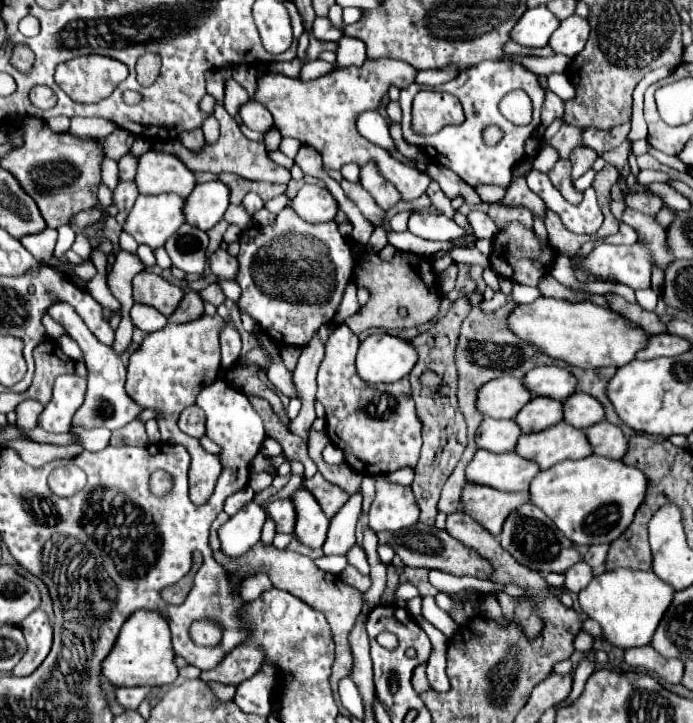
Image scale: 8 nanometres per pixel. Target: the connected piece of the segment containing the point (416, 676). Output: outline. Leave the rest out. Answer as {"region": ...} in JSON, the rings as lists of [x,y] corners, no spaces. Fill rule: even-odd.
{"region":[[[425,663],[419,665],[419,667],[413,671],[411,683],[413,683],[413,689],[415,689],[417,693],[423,693],[423,691],[429,689],[429,683],[427,683],[427,677],[425,677]]]}

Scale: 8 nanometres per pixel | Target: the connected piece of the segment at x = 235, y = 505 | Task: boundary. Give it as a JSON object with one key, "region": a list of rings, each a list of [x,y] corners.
{"region":[[[245,487],[245,489],[237,491],[237,493],[233,493],[233,495],[227,499],[225,513],[227,513],[227,515],[235,515],[239,509],[243,509],[247,503],[253,501],[253,495],[255,495],[255,493],[253,493],[251,487]]]}

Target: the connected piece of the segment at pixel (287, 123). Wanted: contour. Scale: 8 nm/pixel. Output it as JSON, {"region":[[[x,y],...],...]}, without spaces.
{"region":[[[367,59],[361,67],[343,67],[311,81],[303,81],[299,77],[291,79],[283,73],[265,71],[257,79],[257,89],[251,99],[267,107],[267,111],[275,119],[275,127],[281,133],[281,137],[293,137],[303,145],[313,147],[323,157],[323,165],[327,169],[339,171],[347,163],[355,163],[359,167],[375,163],[381,177],[397,187],[401,199],[413,201],[425,193],[431,181],[429,175],[403,165],[385,149],[371,145],[367,139],[359,135],[355,121],[359,113],[375,111],[379,107],[379,101],[387,93],[389,85],[397,85],[399,89],[403,89],[415,83],[415,75],[417,69],[413,65],[395,59]]]}

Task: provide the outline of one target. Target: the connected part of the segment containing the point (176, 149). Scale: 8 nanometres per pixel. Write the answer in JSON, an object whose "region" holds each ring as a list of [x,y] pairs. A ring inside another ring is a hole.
{"region":[[[207,71],[205,73],[205,81],[207,81],[207,93],[213,95],[217,99],[217,105],[215,105],[215,111],[213,111],[213,117],[219,119],[219,125],[221,125],[221,135],[219,139],[213,143],[213,145],[205,145],[203,153],[191,153],[187,151],[179,141],[167,141],[167,143],[157,143],[153,145],[155,151],[161,151],[161,153],[169,153],[169,155],[175,155],[177,159],[181,159],[191,171],[211,171],[211,173],[235,173],[243,179],[249,179],[249,181],[273,181],[273,183],[289,183],[291,175],[285,167],[277,165],[271,161],[269,153],[265,151],[265,145],[263,143],[253,143],[249,139],[245,139],[245,135],[241,133],[237,121],[225,111],[223,107],[223,75],[219,71]],[[267,175],[273,175],[271,179],[267,179]]]}

